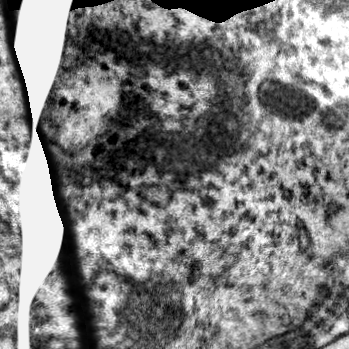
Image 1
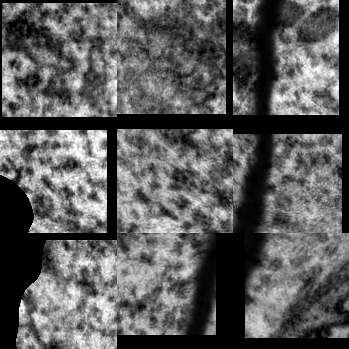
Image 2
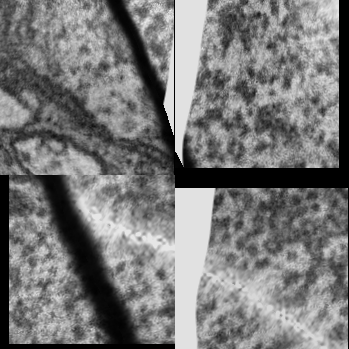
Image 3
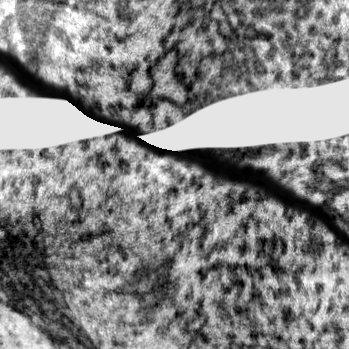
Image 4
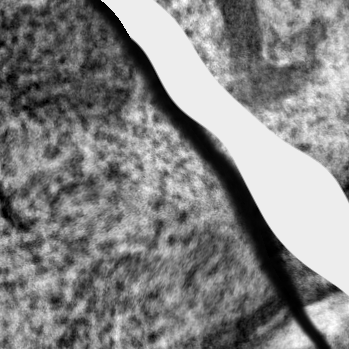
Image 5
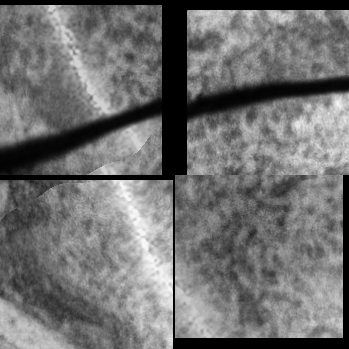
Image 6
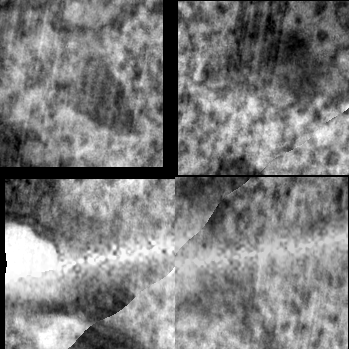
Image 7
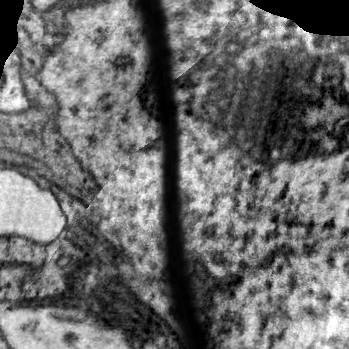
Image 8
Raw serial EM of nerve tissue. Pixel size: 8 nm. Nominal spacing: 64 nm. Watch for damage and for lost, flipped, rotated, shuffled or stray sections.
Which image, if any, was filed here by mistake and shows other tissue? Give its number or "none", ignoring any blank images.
none

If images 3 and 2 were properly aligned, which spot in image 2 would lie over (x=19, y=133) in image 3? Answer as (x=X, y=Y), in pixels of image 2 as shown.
(x=344, y=325)

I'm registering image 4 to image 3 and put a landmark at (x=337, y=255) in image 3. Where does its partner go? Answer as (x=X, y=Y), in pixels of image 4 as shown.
(x=338, y=155)

